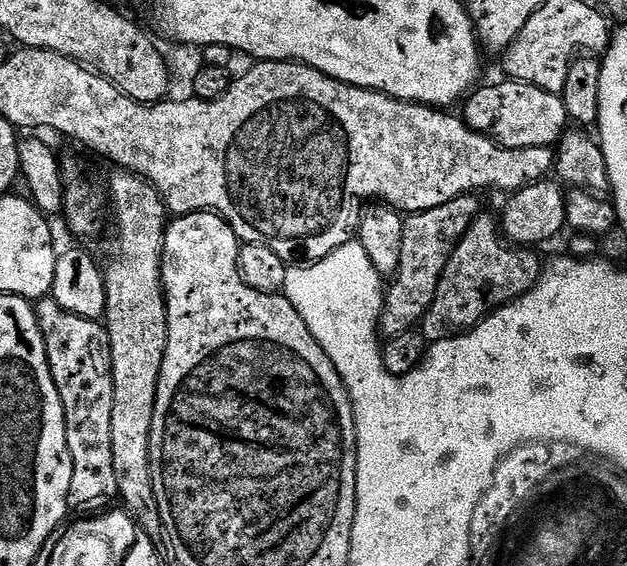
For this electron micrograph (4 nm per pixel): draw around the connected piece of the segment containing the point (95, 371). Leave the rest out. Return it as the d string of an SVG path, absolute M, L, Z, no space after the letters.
M50 297L44 298L37 307L37 318L39 321L39 331L43 334L43 346L51 346L51 358L46 360L47 364L55 363L55 373L52 375L52 381L59 379L59 383L56 385L56 391L59 394L59 401L67 399L67 406L63 408L63 418L71 415L71 422L75 423L75 415L84 418L85 412L81 409L75 411L75 403L97 403L96 397L100 395L110 396L113 388L111 385L111 377L109 374L109 359L105 354L104 344L99 344L99 335L101 339L101 331L98 327L95 328L94 318L83 318L79 314L73 312L67 312L63 308L59 308L54 300Z

